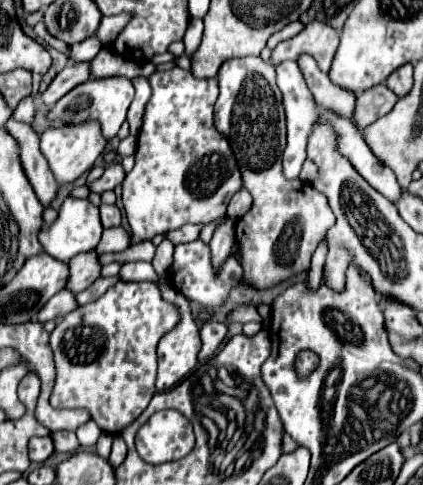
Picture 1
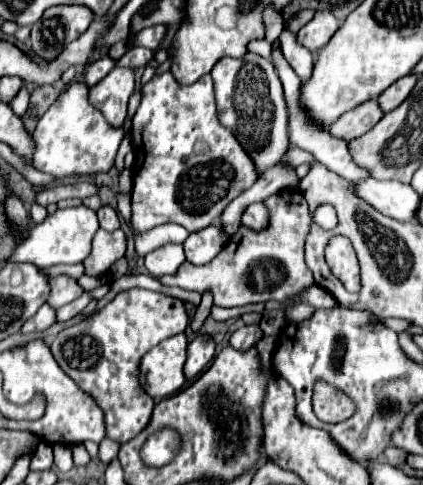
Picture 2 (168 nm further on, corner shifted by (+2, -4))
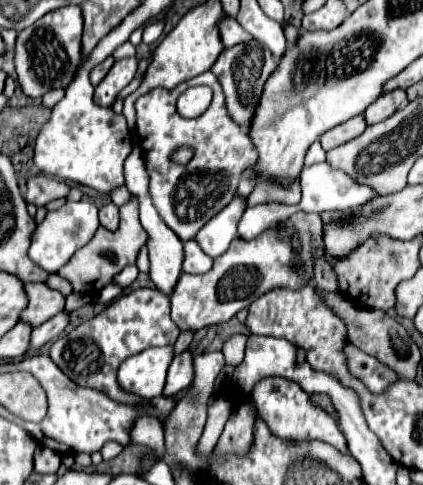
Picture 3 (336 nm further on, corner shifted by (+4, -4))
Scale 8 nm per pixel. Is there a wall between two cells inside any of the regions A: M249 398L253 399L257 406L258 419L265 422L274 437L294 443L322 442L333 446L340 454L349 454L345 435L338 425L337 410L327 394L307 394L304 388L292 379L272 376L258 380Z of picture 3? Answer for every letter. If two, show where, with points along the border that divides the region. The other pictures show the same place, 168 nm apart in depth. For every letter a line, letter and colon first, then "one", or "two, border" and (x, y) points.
A: two, border (308, 394), (308, 399), (313, 405), (324, 410), (337, 422)

